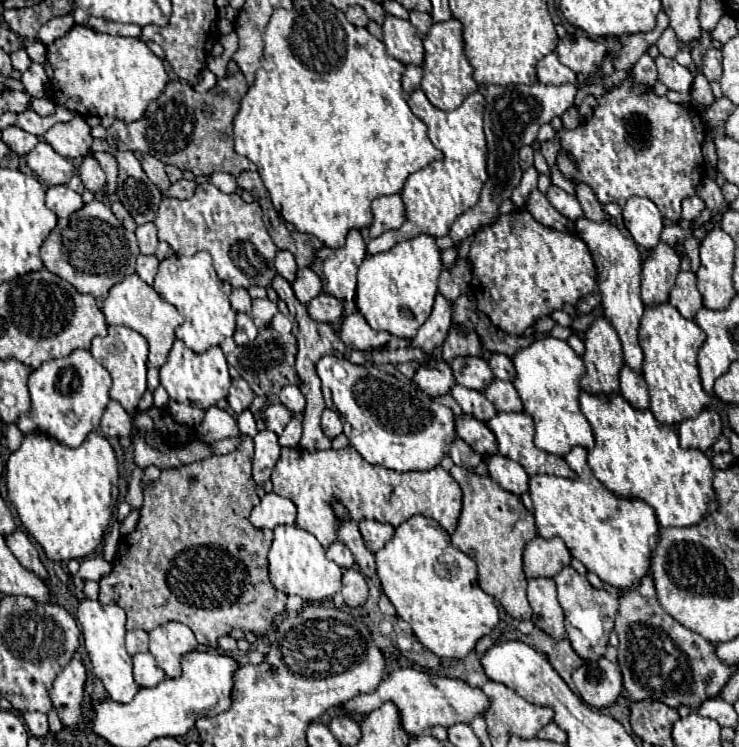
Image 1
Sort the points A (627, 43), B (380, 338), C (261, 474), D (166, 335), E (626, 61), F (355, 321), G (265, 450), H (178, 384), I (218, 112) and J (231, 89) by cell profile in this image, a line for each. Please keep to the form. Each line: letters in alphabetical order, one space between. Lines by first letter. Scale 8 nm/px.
A E
B F
C G
D
H
I J

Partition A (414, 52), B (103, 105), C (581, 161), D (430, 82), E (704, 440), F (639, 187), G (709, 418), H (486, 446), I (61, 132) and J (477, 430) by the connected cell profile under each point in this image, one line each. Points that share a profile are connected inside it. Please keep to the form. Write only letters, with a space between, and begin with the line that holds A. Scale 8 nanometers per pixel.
A
B
C F
D
E G
H J
I

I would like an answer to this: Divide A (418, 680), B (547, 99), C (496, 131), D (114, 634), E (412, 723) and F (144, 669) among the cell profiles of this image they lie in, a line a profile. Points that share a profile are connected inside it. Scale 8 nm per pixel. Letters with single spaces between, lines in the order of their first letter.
A E
B C
D
F

